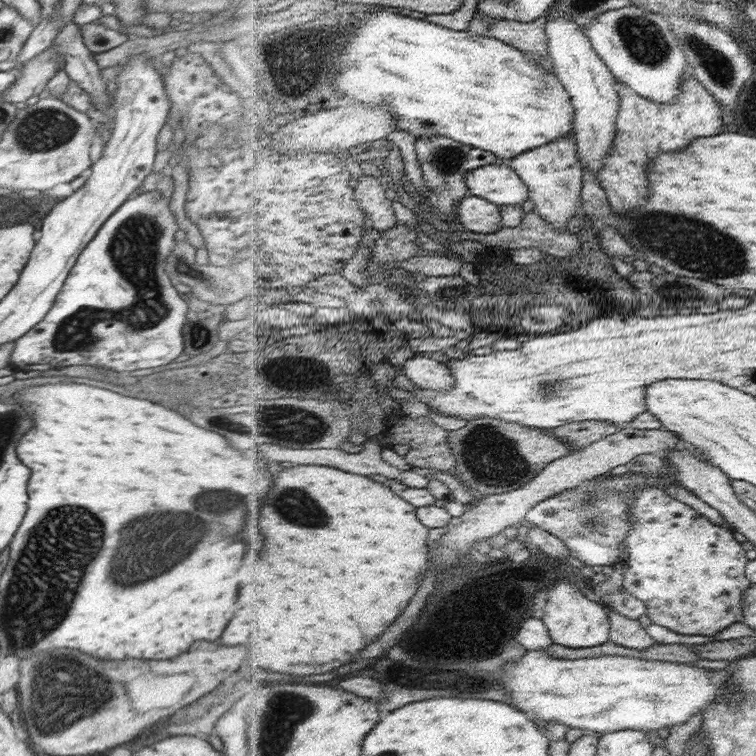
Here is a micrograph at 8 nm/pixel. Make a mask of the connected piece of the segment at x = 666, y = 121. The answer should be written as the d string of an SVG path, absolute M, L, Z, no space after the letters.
M691 70L683 78L682 94L671 103L661 103L641 95L629 84L619 81L621 96L620 132L615 140L610 158L600 174L602 184L609 194L614 214L628 212L644 206L650 198L648 164L662 152L686 150L694 138L714 136L722 128L722 112L715 96L694 76Z

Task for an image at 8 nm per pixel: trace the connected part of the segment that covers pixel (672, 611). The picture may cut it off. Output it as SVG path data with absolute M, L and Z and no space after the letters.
M649 486L640 495L635 507L634 526L628 534L625 558L624 588L648 604L652 622L665 626L680 634L702 634L715 636L734 622L740 622L743 615L741 600L750 588L746 575L748 558L736 542L730 529L714 526L706 516L670 496L664 486Z

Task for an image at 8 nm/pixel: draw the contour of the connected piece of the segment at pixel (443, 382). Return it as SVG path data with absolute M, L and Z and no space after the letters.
M426 356L412 357L404 364L405 373L419 388L430 388L438 392L456 390L456 377L450 370L449 363L440 362Z

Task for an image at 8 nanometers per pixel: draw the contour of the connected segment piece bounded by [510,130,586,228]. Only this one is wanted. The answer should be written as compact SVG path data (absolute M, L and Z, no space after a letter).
M574 134L532 149L523 155L516 155L510 163L520 173L531 189L531 200L546 221L558 228L566 228L568 222L580 213L585 187L585 166L579 153L579 136Z

